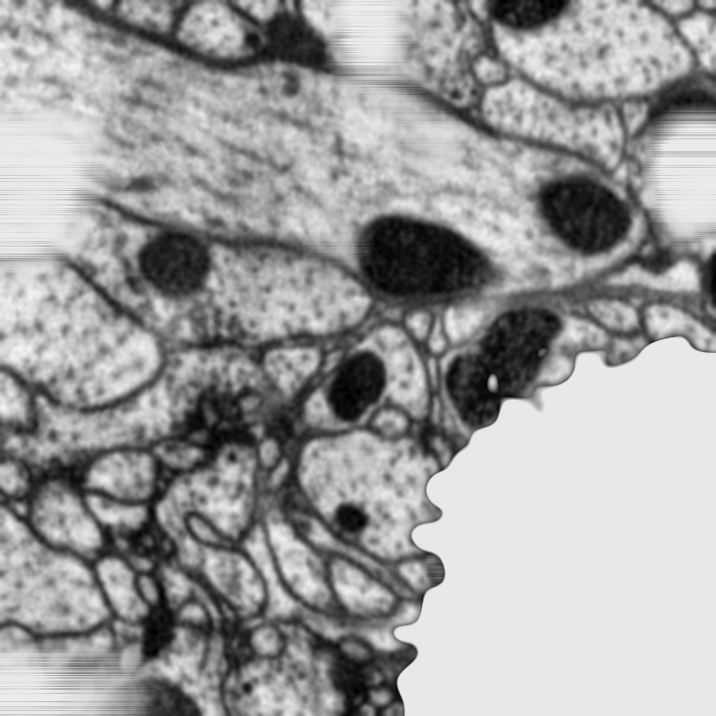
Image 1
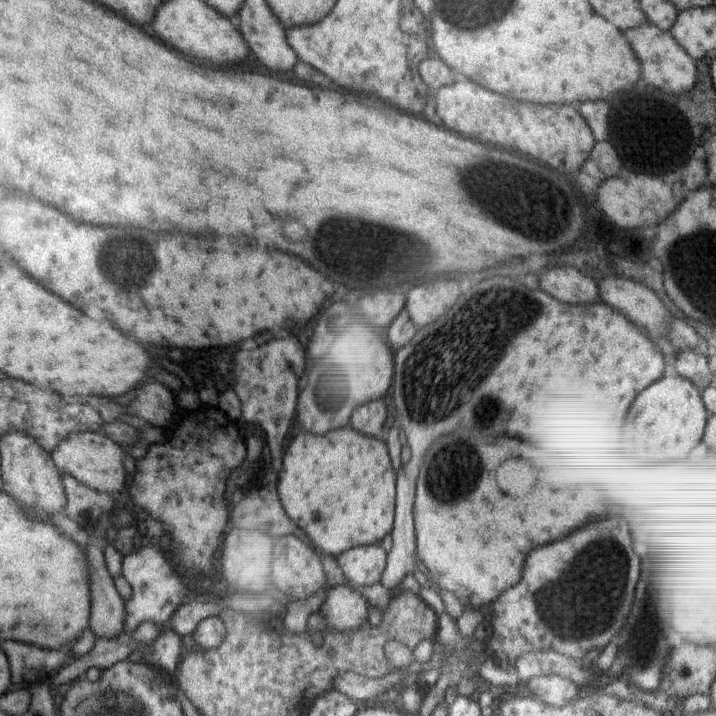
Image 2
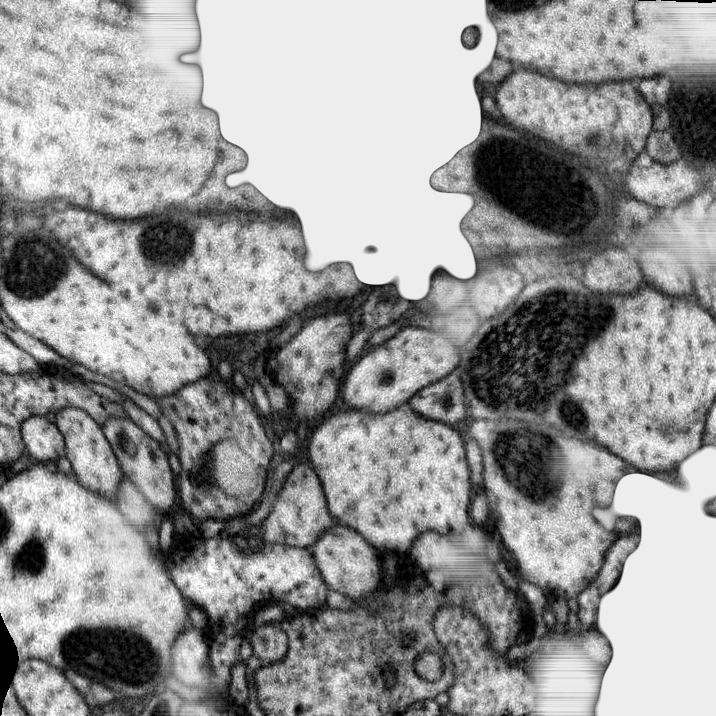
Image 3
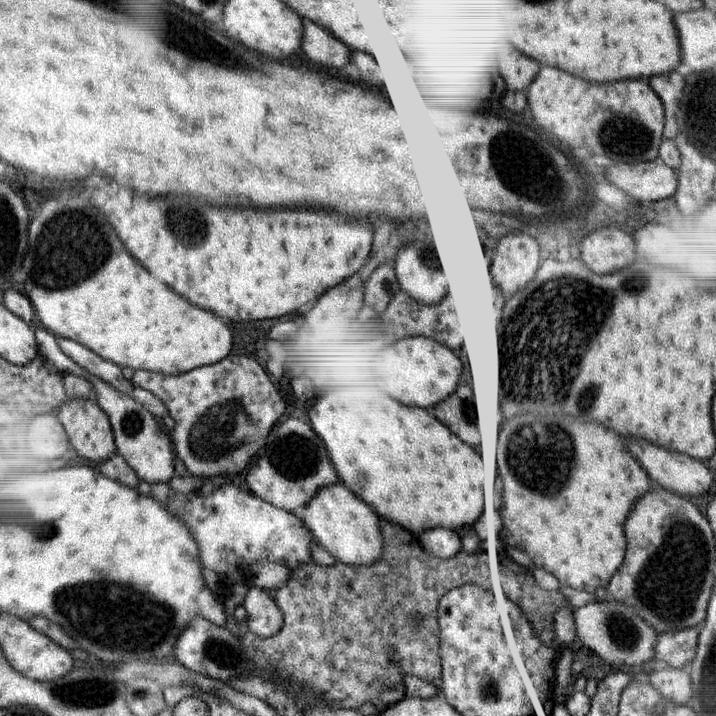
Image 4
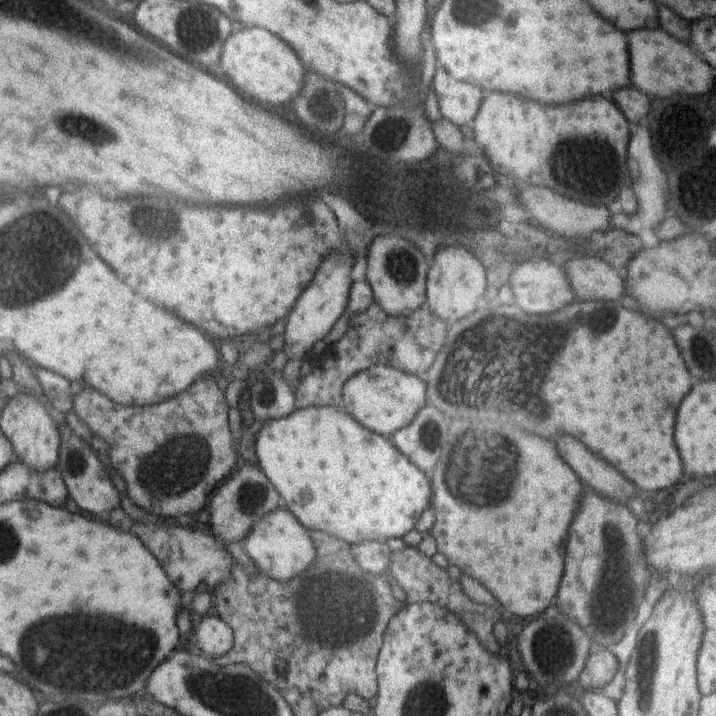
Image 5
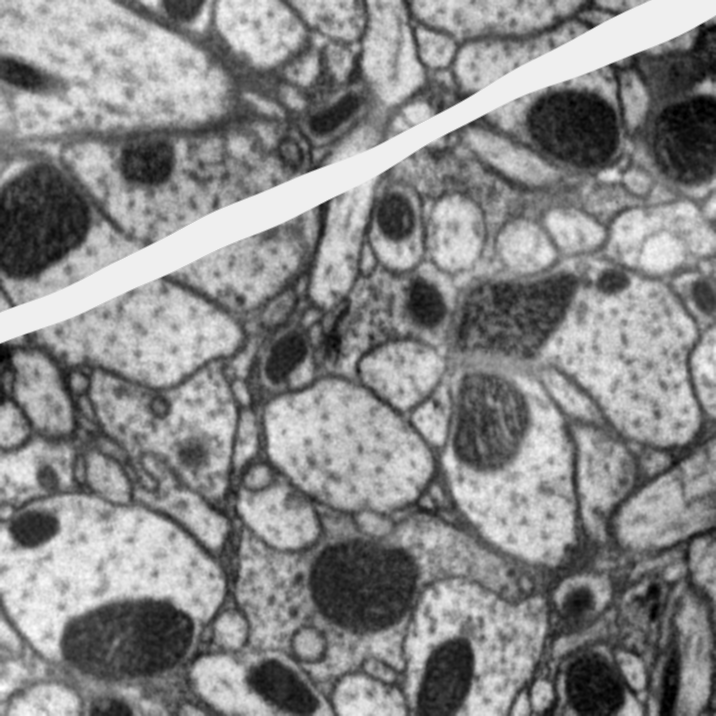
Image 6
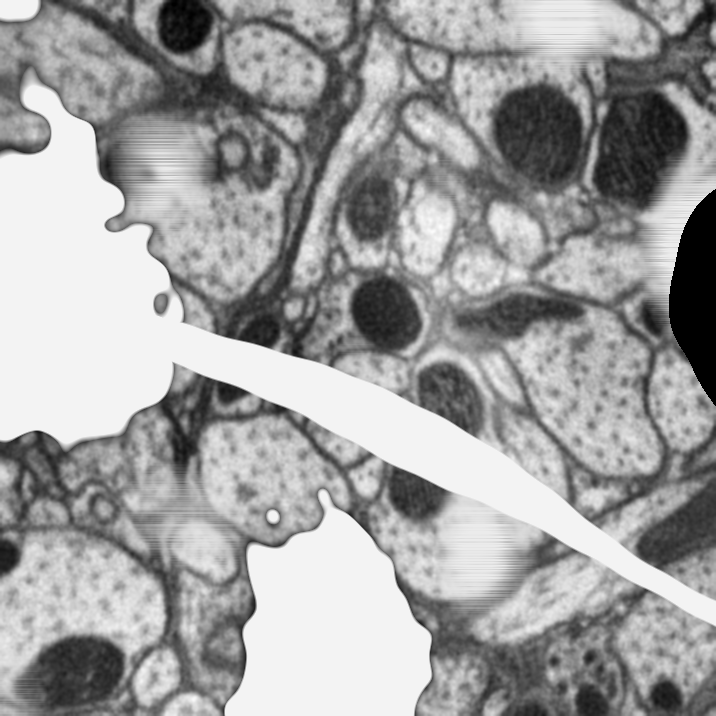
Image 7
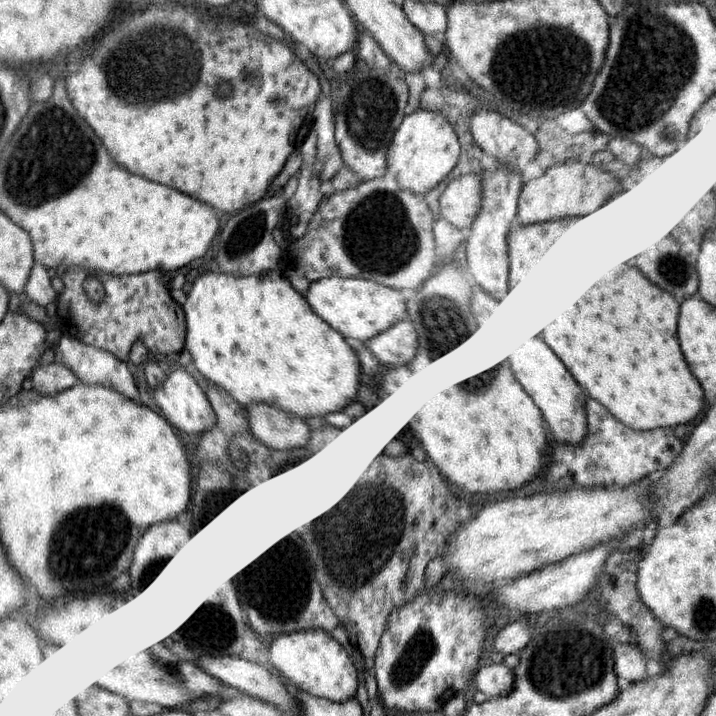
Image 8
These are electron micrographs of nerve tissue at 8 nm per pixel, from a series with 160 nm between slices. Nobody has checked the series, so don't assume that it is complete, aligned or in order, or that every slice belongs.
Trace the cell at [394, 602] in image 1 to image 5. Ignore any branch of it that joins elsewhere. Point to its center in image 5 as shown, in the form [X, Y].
[282, 547]

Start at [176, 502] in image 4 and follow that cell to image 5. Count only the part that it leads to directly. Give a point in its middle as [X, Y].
[192, 559]

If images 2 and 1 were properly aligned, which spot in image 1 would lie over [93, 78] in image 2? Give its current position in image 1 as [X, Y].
[129, 93]

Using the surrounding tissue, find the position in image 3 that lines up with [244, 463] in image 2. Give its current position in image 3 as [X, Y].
[275, 475]

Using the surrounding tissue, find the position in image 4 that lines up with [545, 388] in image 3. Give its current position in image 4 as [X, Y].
[558, 386]

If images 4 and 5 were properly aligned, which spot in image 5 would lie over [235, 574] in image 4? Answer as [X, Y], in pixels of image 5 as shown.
[193, 607]

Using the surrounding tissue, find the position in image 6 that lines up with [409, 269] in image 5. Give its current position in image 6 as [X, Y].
[410, 239]

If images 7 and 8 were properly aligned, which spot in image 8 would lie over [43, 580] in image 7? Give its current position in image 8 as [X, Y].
[47, 434]

